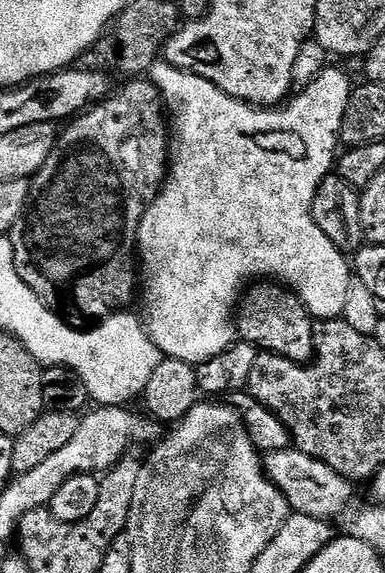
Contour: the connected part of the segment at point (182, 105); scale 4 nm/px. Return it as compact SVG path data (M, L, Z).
M162 59L151 66L149 79L159 89L166 112L169 114L169 168L163 188L141 219L137 257L141 262L141 301L143 297L141 317L147 326L147 333L156 347L162 351L164 358L181 359L185 363L197 366L203 361L213 359L213 355L221 355L221 351L235 344L237 306L248 286L260 279L274 279L282 283L303 300L303 306L311 312L312 318L342 318L345 299L349 295L349 287L353 280L353 269L348 258L329 239L329 235L325 235L325 231L317 227L313 219L313 199L317 195L317 187L321 187L321 183L326 177L332 176L336 168L337 154L341 149L343 120L349 107L353 81L350 81L341 70L328 67L321 75L317 75L313 83L302 86L286 103L278 107L256 107L230 97L228 93L221 91L221 87L209 83L209 79L201 79L201 75L193 75L189 71L173 67Z

